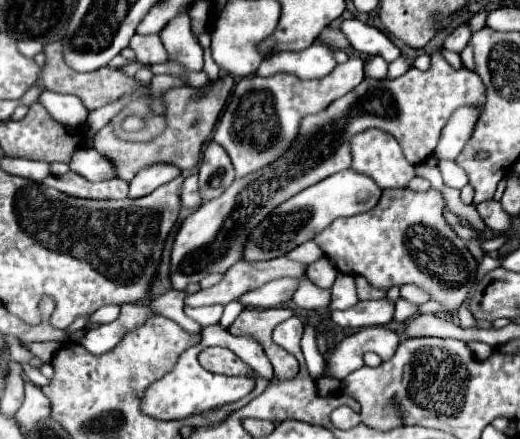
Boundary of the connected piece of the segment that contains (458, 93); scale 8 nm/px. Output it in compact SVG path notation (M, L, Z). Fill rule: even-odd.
M432 53L430 57L432 63L428 71L412 67L396 79L364 77L354 91L332 101L326 109L306 115L288 153L282 153L268 167L236 179L220 197L204 201L190 217L186 217L172 247L172 287L186 289L190 283L200 283L208 273L226 273L226 269L238 263L250 231L268 217L268 213L306 187L350 167L350 139L356 133L372 127L386 131L402 145L408 163L424 163L434 153L440 131L450 113L460 105L476 105L484 101L484 85L474 71L466 67L454 69L440 53Z

